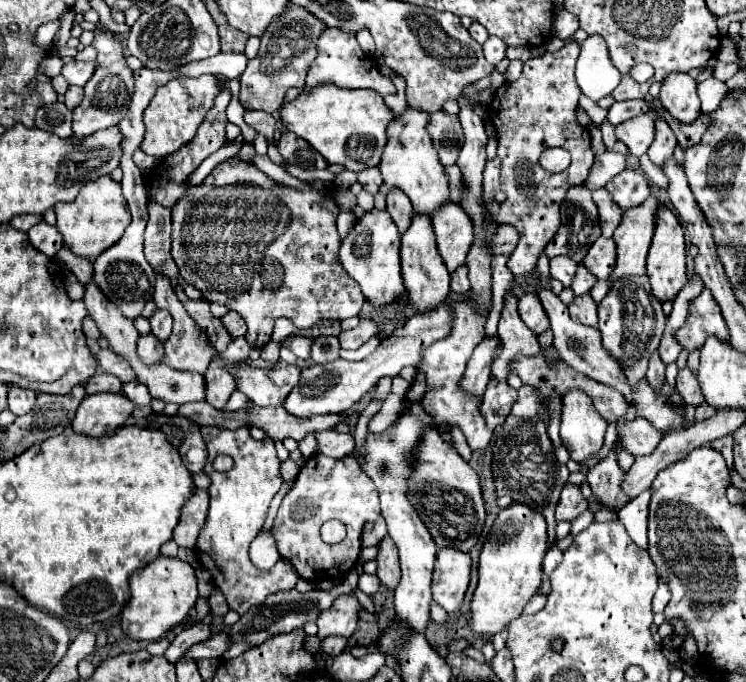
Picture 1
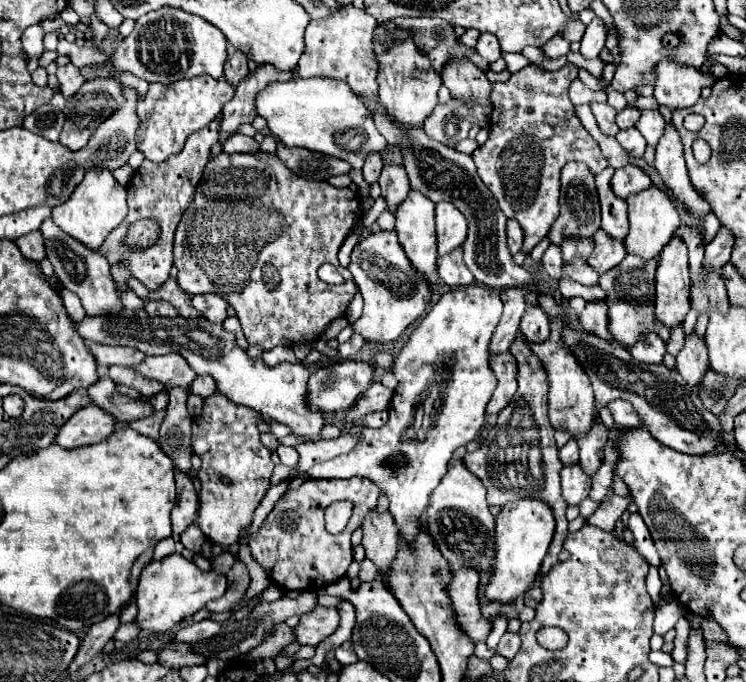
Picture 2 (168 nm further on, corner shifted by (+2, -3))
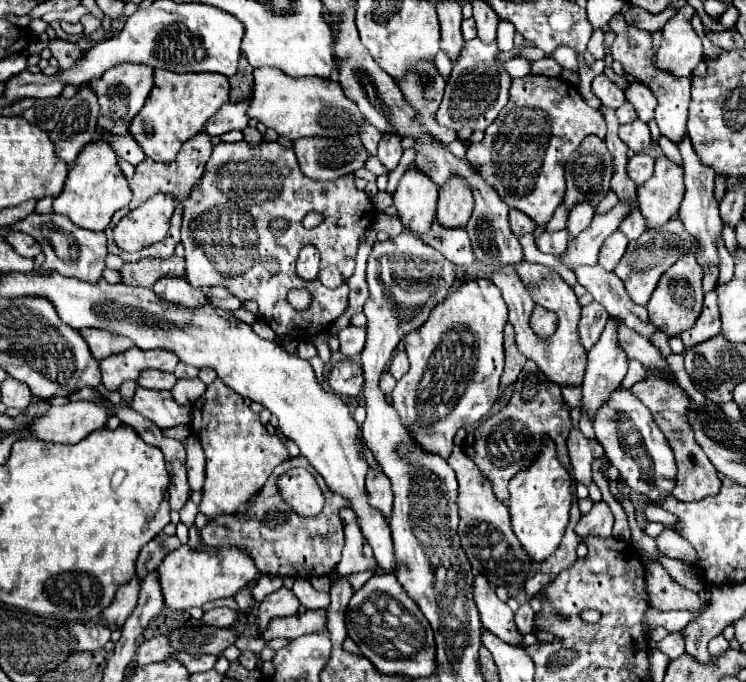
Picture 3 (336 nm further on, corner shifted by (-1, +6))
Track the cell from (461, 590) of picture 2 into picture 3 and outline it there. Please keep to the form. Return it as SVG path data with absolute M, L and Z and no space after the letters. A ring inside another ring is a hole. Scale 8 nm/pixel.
M478 575L474 579L474 599L482 627L486 631L506 643L518 643L522 639L522 635L516 631L512 609L496 597L494 589L490 589L488 579L484 575Z

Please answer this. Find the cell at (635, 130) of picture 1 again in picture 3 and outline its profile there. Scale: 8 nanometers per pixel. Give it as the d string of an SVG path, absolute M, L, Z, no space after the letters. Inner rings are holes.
M636 119L634 123L630 125L620 125L620 139L634 151L634 153L640 153L644 151L652 139L650 139L650 129L646 123L642 123L640 119Z

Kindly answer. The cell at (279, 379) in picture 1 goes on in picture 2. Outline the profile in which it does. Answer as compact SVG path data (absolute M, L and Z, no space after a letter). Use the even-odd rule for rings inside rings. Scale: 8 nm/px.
M121 308L119 314L85 316L81 322L75 322L75 330L87 342L129 346L147 356L175 352L183 356L197 374L213 376L217 392L227 396L231 402L247 406L255 412L261 412L263 416L277 420L279 424L285 424L291 434L299 436L303 442L321 440L319 436L325 426L325 418L319 410L311 410L307 404L307 380L313 370L291 362L267 366L261 358L251 358L245 348L237 344L237 336L227 332L223 324L215 324L205 318L161 318L149 316L145 310L133 312L129 308Z

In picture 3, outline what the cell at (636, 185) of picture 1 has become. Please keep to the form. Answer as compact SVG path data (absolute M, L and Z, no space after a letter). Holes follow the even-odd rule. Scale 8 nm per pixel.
M638 153L634 155L628 165L626 165L626 171L628 171L628 177L636 183L636 185L642 185L654 171L654 157L646 155L646 153Z

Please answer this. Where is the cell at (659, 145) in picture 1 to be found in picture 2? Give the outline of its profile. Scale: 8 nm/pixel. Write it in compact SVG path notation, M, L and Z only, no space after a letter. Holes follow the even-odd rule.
M641 110L641 118L637 120L635 128L643 134L647 144L655 146L661 138L661 132L665 130L665 120L659 114L659 110Z

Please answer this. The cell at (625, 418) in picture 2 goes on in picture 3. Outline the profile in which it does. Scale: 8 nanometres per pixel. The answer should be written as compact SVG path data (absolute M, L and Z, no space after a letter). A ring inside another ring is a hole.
M654 375L650 379L638 381L632 387L632 393L636 393L638 399L652 411L652 417L654 417L656 425L664 431L664 435L666 435L666 439L668 439L668 443L670 443L670 447L676 455L676 463L678 463L678 483L676 483L676 489L674 489L676 499L680 499L680 501L700 501L708 495L716 495L720 491L718 471L712 467L706 453L694 441L694 435L692 435L690 425L686 421L688 395L676 383L662 381Z

